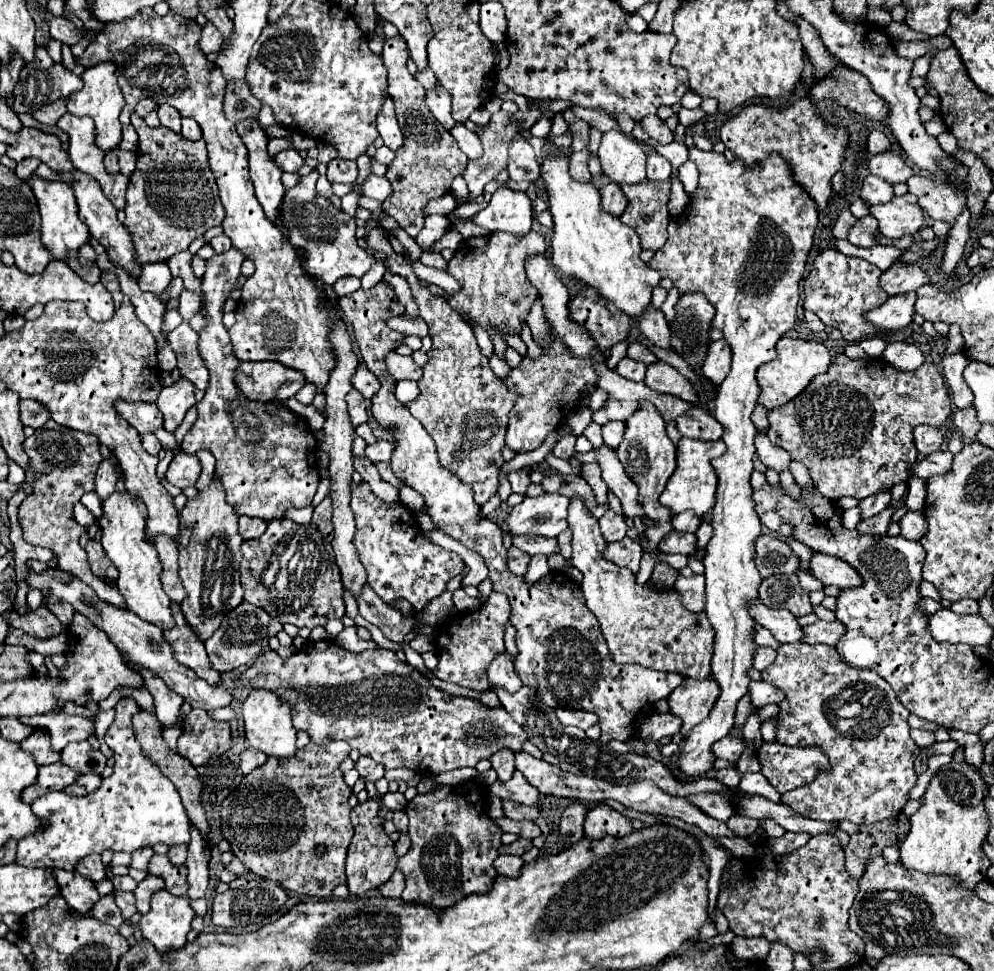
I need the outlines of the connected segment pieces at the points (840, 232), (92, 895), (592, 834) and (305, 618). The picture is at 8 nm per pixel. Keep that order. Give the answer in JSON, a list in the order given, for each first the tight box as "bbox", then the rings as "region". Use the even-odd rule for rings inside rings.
[{"bbox":[832,209,856,239],"region":[[[842,209],[840,215],[838,215],[838,219],[836,219],[836,223],[834,223],[834,227],[832,227],[834,237],[846,239],[846,235],[848,235],[848,231],[850,231],[850,227],[852,227],[854,223],[856,223],[856,217],[854,217],[848,209]]]},{"bbox":[54,871,100,913],"region":[[[54,871],[54,873],[56,881],[60,883],[60,895],[74,911],[88,913],[100,899],[92,879],[86,879],[76,871]]]},{"bbox":[584,805,632,839],"region":[[[598,805],[588,811],[586,821],[584,821],[584,833],[588,839],[602,839],[606,835],[622,837],[622,835],[632,833],[632,823],[622,813],[606,805]]]},{"bbox":[240,519,346,627],"region":[[[290,519],[272,521],[260,539],[250,539],[242,543],[242,561],[240,561],[240,583],[244,587],[244,601],[262,607],[270,617],[276,617],[280,623],[292,623],[296,627],[316,627],[326,625],[328,619],[342,619],[346,615],[346,603],[342,597],[340,571],[336,563],[330,561],[330,555],[322,543],[322,535],[310,527],[300,525]],[[270,551],[296,551],[292,557],[294,573],[288,575],[282,585],[266,585],[264,573],[270,567]]]}]

